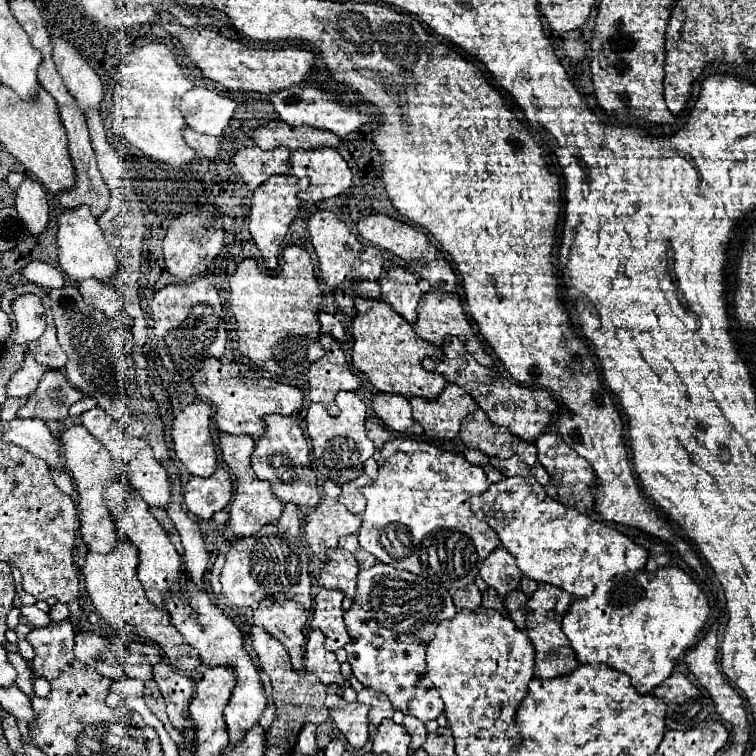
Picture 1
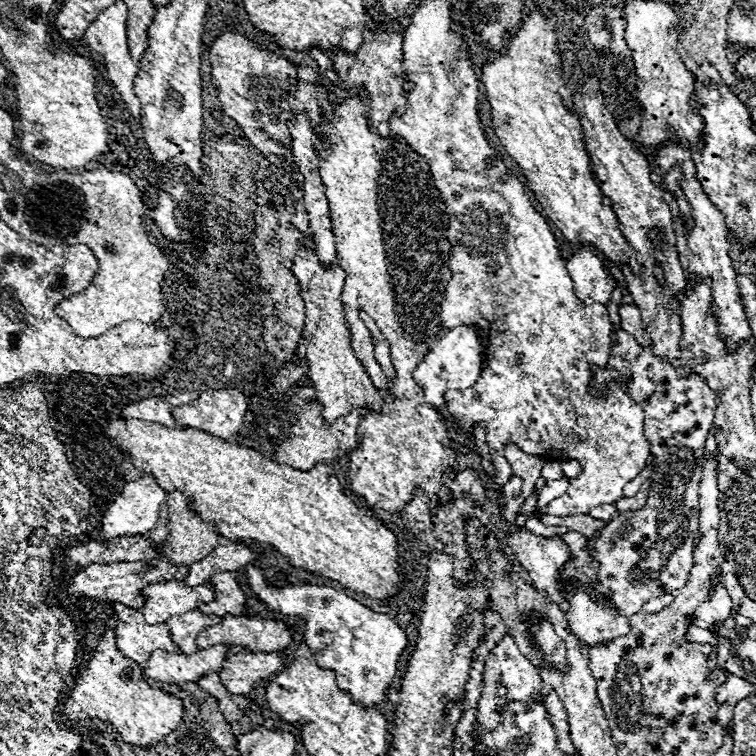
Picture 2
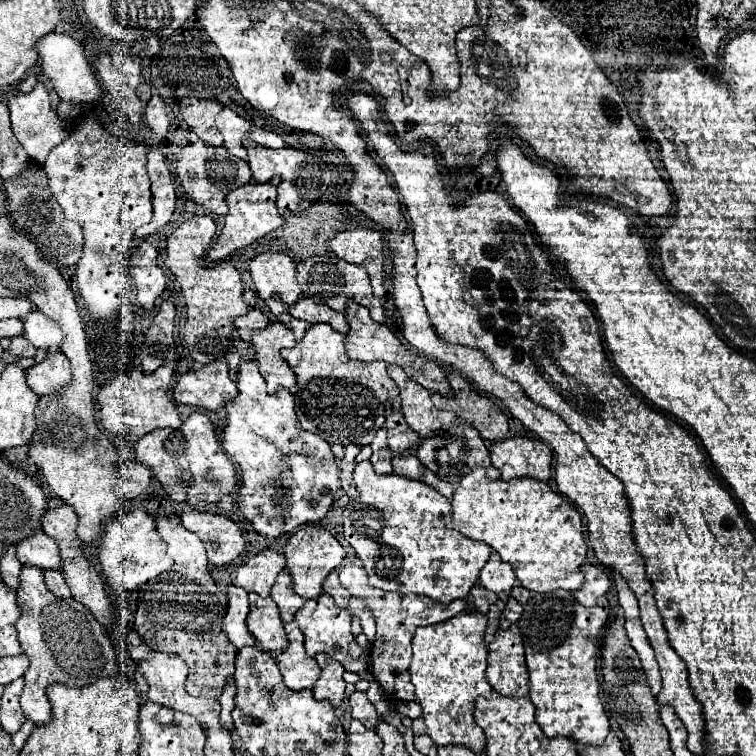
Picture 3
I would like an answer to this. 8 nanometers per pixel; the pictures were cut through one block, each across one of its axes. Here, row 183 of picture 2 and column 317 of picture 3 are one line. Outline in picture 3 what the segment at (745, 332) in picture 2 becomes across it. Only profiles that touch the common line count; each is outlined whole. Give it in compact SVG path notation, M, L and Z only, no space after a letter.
M324 652L316 656L318 666L322 668L322 676L318 678L318 682L314 684L312 692L316 700L330 700L332 706L340 706L340 702L344 700L344 666L340 662L336 662L332 656L326 656Z

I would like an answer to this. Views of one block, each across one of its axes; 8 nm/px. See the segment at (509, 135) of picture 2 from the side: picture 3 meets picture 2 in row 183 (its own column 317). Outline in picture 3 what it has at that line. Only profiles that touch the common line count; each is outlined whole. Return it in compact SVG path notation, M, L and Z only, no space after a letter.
M308 526L308 528L300 528L286 544L284 548L284 556L288 562L288 570L294 578L294 590L304 598L316 598L322 594L322 582L326 580L328 572L338 568L346 556L344 548L340 546L340 542L326 530L326 528L316 528L316 526Z

